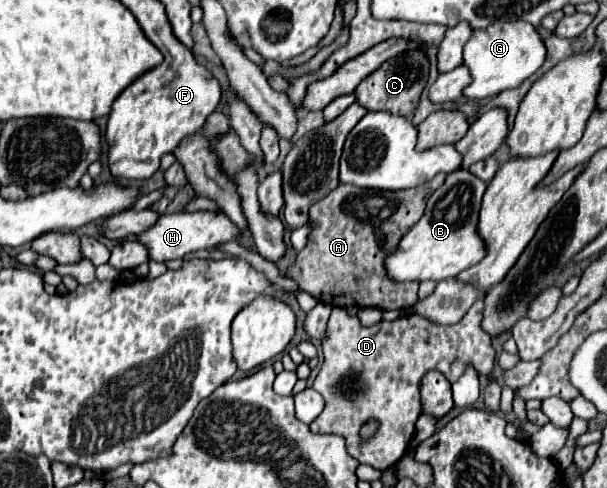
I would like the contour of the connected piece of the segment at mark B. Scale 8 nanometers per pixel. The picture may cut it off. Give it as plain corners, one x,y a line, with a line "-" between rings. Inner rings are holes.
456,170
456,174
448,174
442,188
432,192
428,198
424,216
400,240
396,254
388,256
388,276
398,282
440,282
444,278
458,276
462,270
480,262
486,256
486,244
478,234
478,212
484,190
486,184
468,170

